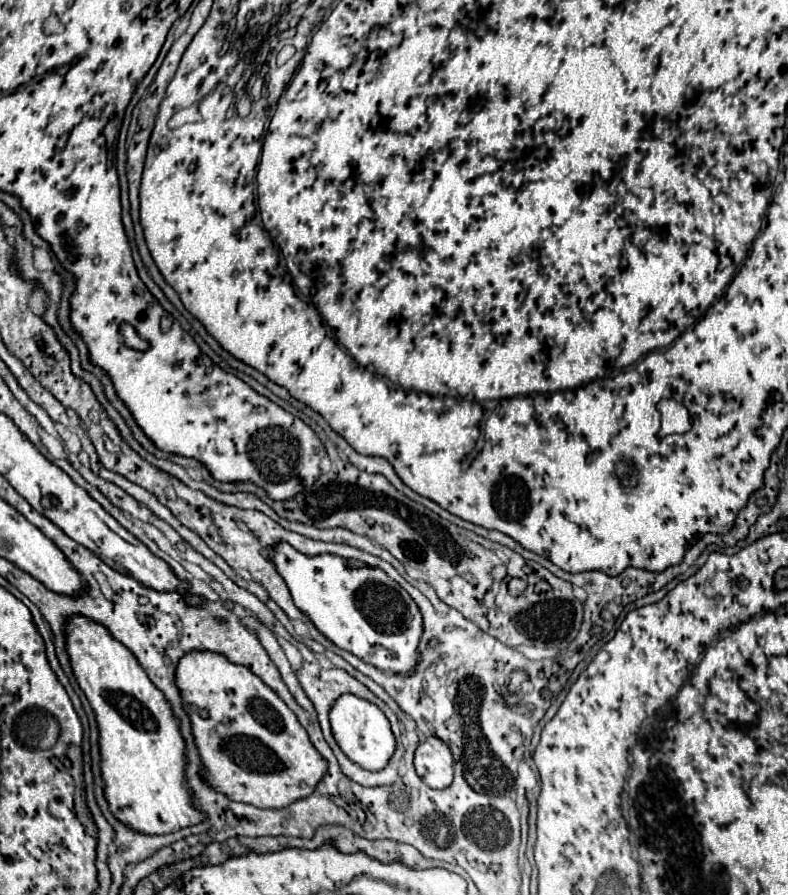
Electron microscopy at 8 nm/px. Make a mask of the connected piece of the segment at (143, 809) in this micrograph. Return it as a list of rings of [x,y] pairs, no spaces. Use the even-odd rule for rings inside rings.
[[[71,617],[67,623],[67,653],[71,657],[73,673],[85,691],[99,725],[99,749],[101,749],[101,773],[105,781],[105,797],[113,815],[127,827],[139,833],[173,833],[189,825],[197,825],[205,819],[203,811],[193,805],[193,793],[187,789],[185,767],[185,739],[181,737],[179,721],[173,715],[169,701],[151,683],[145,669],[135,661],[135,655],[115,641],[107,629],[93,623],[87,617]]]

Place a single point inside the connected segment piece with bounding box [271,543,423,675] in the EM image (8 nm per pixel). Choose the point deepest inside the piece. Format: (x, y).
(361, 609)

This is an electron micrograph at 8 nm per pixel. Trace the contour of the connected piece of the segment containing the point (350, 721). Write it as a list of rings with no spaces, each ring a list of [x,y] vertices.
[[[343,695],[337,699],[337,703],[331,709],[331,729],[333,735],[341,747],[341,751],[357,765],[361,765],[367,771],[379,771],[395,753],[395,735],[391,731],[389,719],[383,715],[383,711],[369,703],[363,701],[355,695]]]

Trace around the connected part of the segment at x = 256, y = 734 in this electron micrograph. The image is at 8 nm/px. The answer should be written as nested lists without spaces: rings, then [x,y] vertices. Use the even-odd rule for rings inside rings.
[[[195,651],[181,659],[177,667],[177,687],[181,689],[183,705],[197,705],[197,711],[187,709],[187,713],[205,765],[205,779],[211,787],[227,793],[233,801],[251,803],[263,809],[283,809],[303,797],[309,797],[327,773],[327,761],[313,747],[295,713],[247,667],[227,661],[221,653]]]

